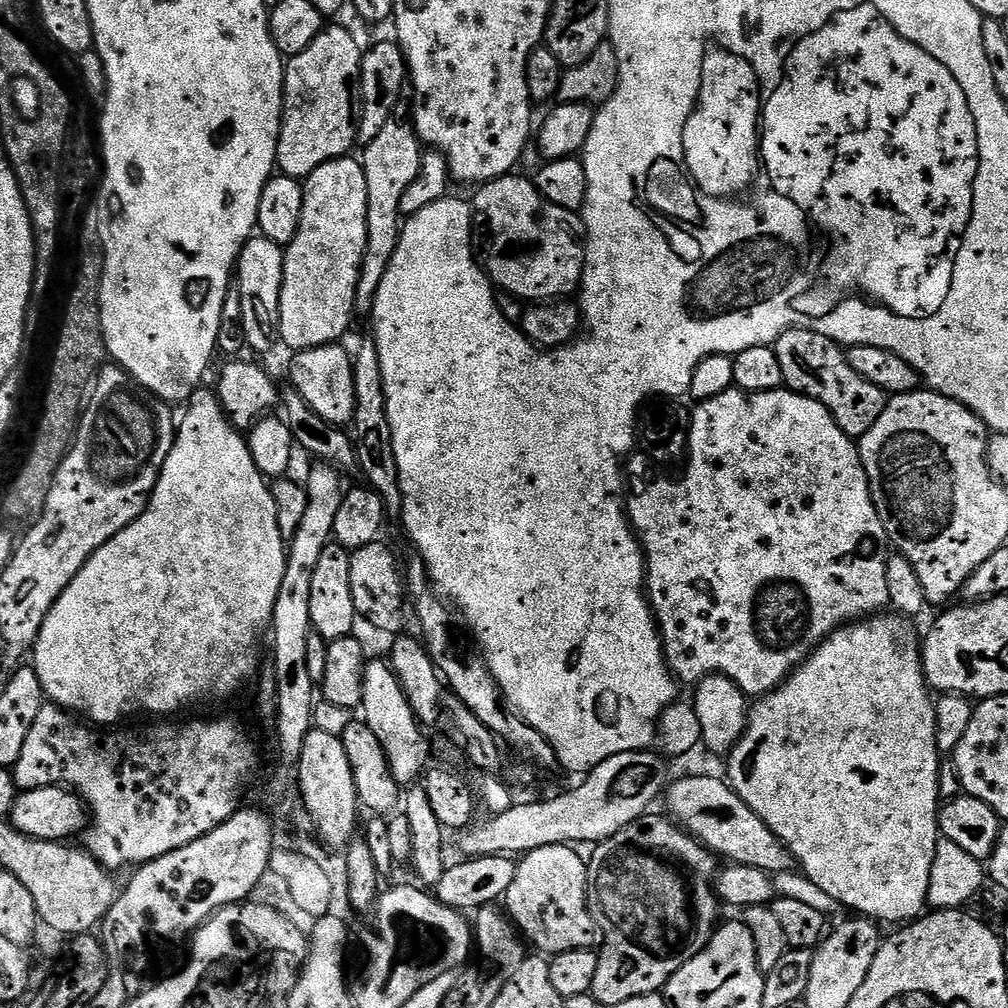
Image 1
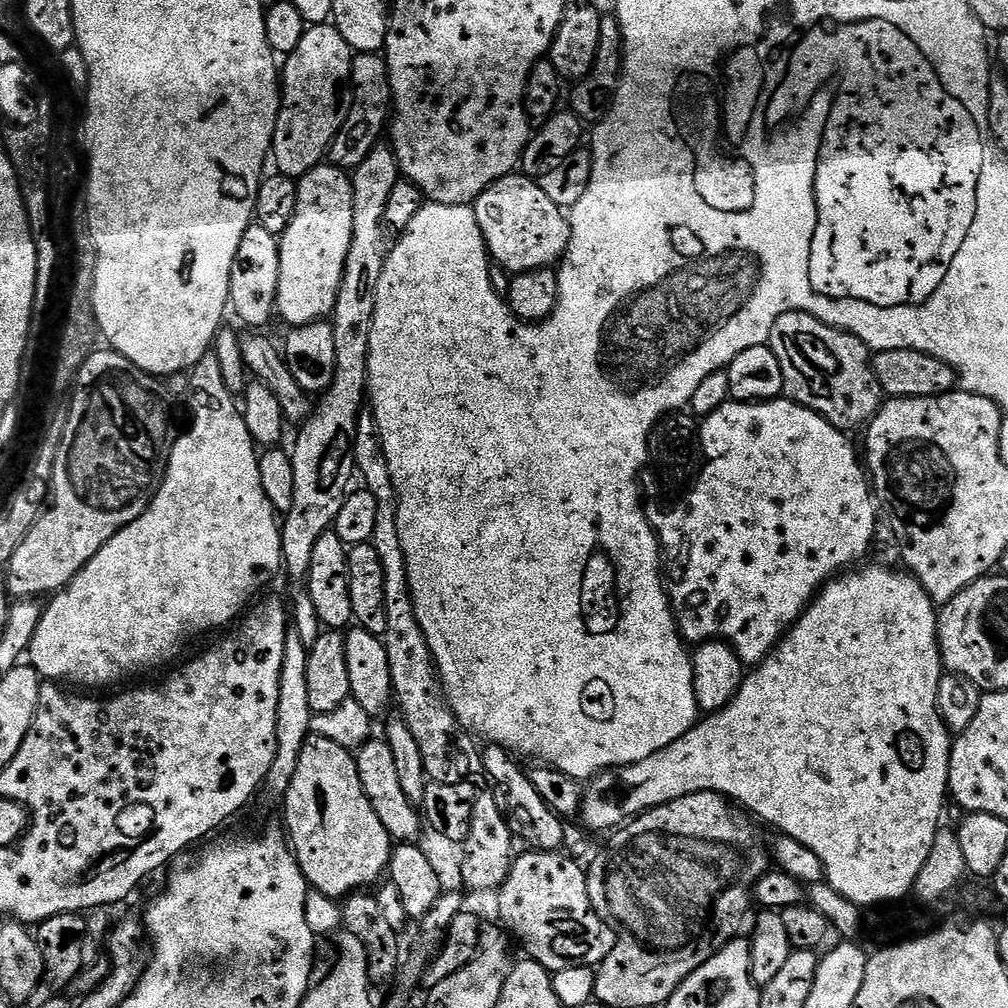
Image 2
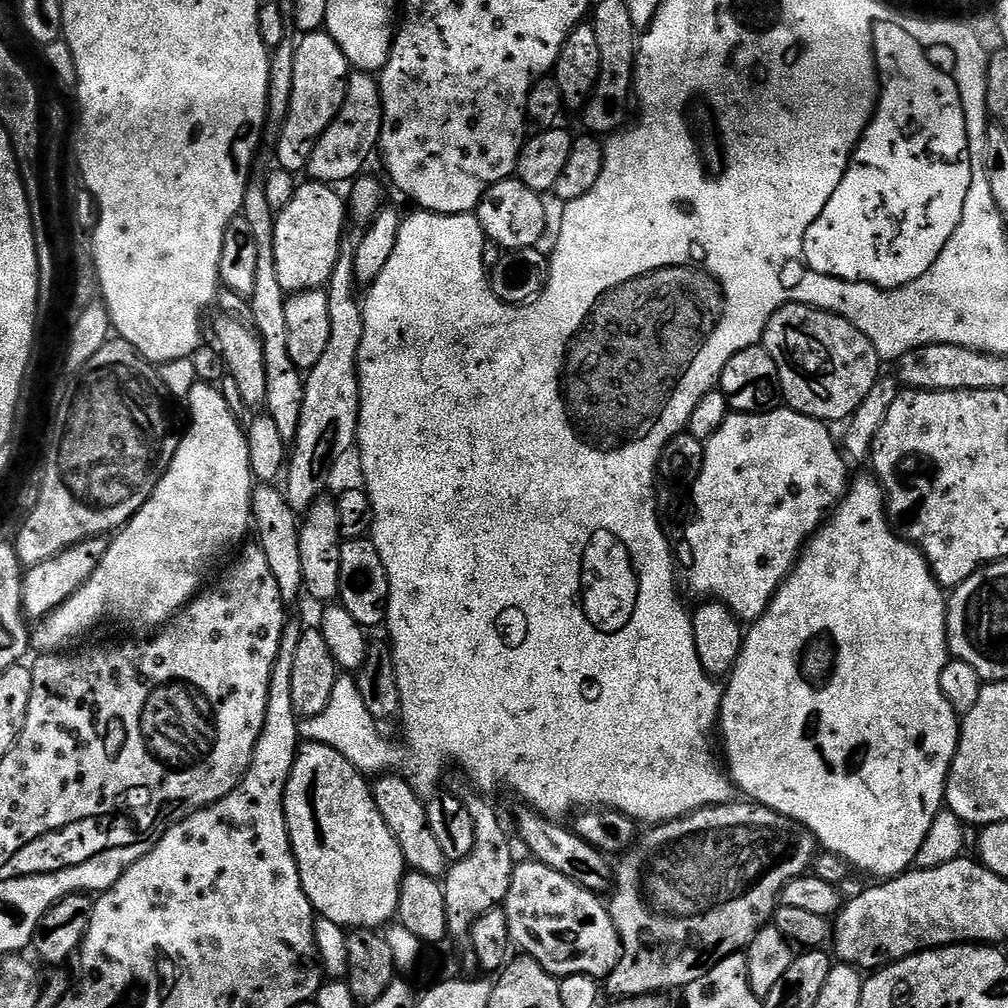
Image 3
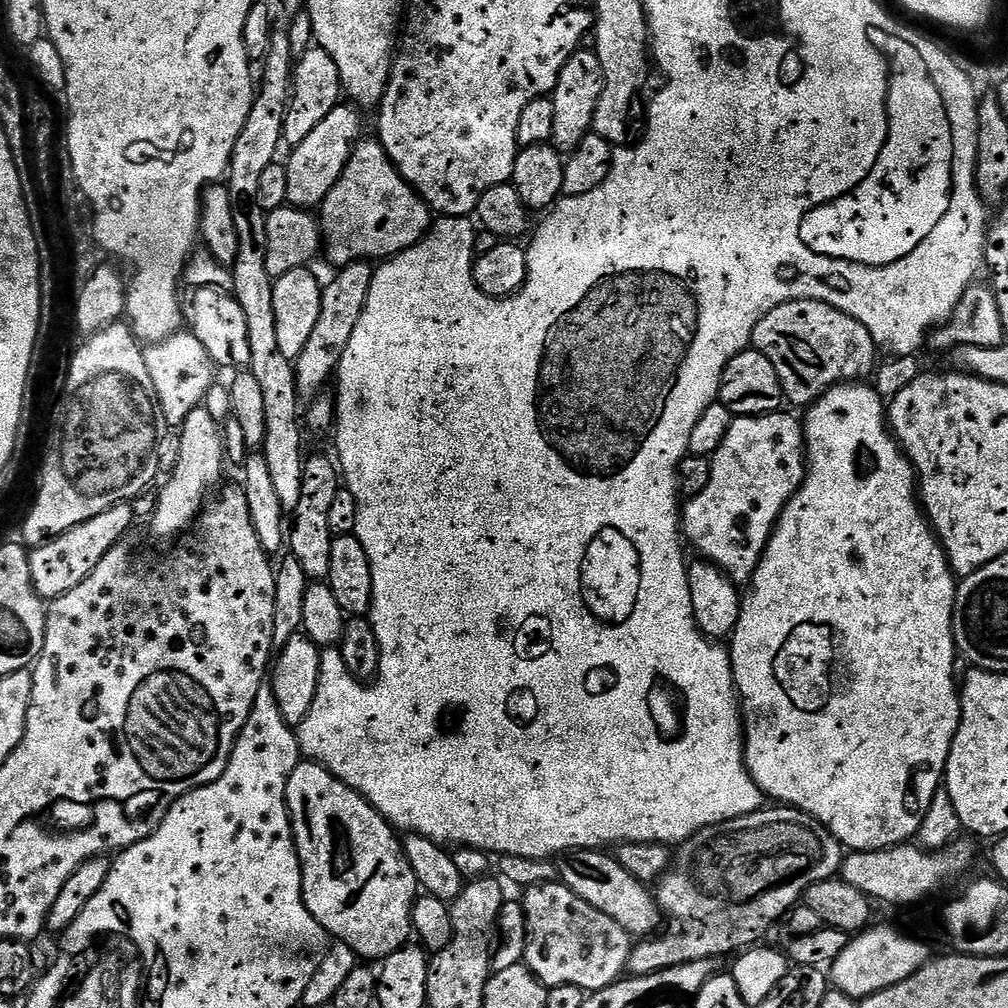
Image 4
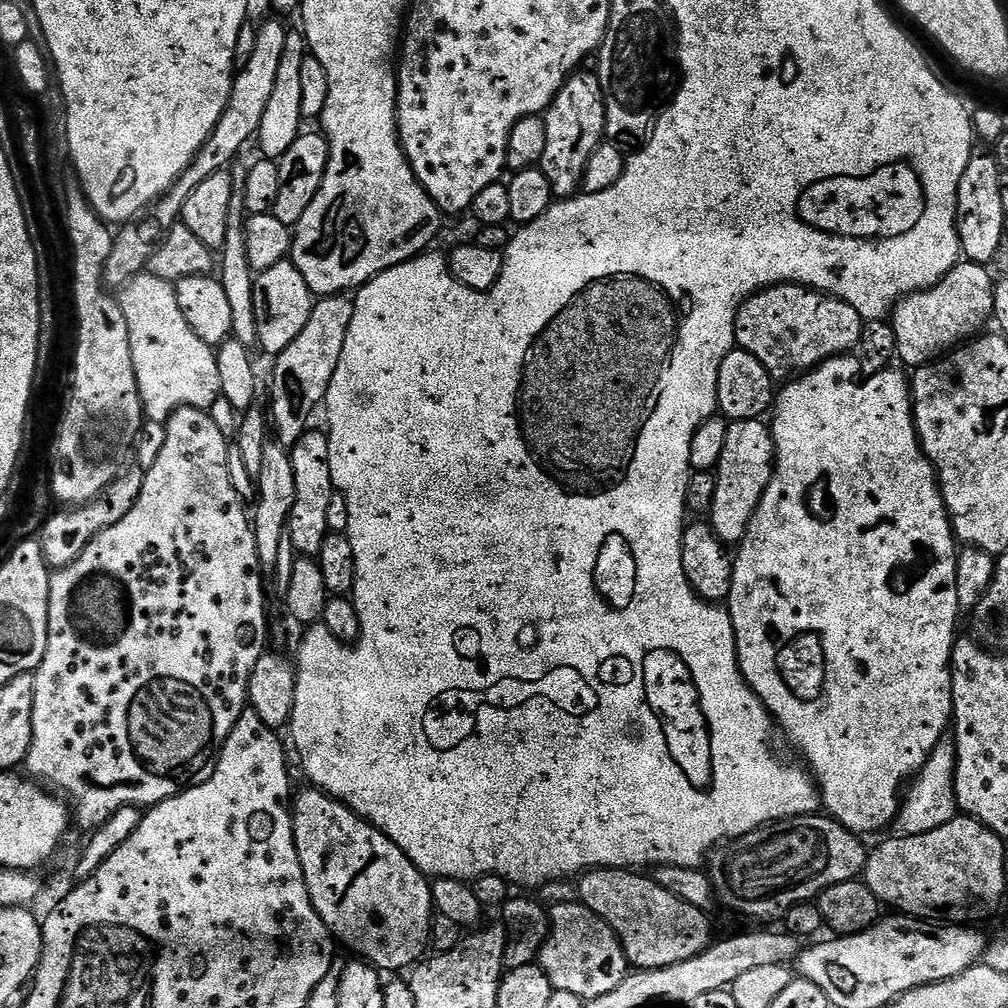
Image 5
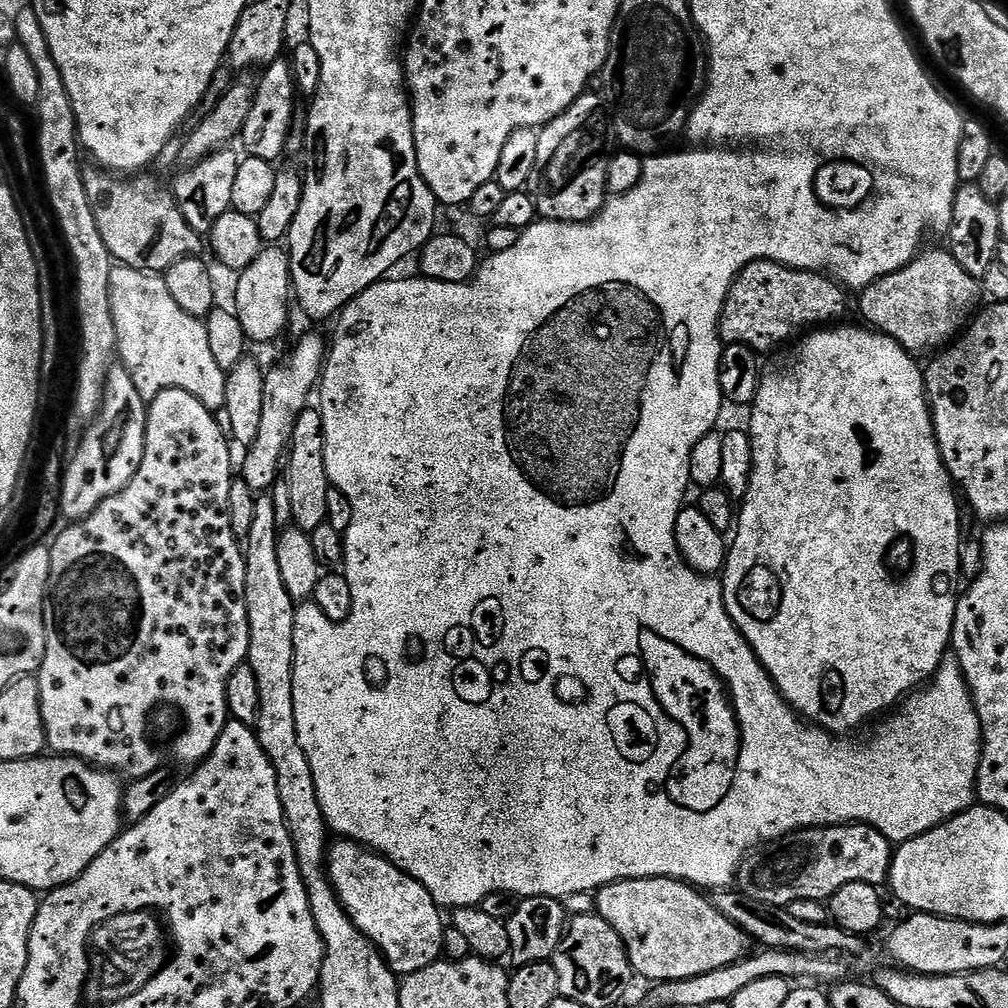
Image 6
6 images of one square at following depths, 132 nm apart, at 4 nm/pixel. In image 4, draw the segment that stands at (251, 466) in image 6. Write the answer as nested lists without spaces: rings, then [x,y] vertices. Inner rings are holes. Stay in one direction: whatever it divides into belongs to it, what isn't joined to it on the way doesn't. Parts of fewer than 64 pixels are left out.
[[[356,260],[345,264],[329,284],[322,288],[322,310],[318,314],[318,322],[306,342],[302,354],[294,362],[296,370],[296,385],[301,397],[312,398],[321,391],[324,383],[333,379],[334,373],[340,367],[340,359],[350,346],[350,334],[354,334],[354,326],[358,326],[358,318],[362,318],[366,298],[370,294],[370,282],[374,268],[369,261]]]

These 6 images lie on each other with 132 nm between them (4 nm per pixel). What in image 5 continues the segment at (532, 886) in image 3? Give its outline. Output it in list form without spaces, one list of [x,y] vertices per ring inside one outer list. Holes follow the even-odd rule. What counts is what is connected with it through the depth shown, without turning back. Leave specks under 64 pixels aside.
[[[579,902],[551,905],[548,916],[548,938],[540,950],[538,963],[550,978],[555,991],[578,994],[586,1002],[602,994],[610,994],[610,990],[614,990],[614,986],[621,984],[630,971],[628,954],[620,945],[620,939],[617,938],[612,927]]]

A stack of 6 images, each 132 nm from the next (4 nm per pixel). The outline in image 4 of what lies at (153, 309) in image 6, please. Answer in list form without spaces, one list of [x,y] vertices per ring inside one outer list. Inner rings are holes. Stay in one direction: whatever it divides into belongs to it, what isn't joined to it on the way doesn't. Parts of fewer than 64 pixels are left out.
[[[181,330],[162,342],[148,344],[144,348],[144,357],[146,370],[150,370],[150,382],[154,382],[159,415],[163,419],[165,416],[175,426],[183,425],[184,419],[205,403],[204,399],[212,388],[212,379],[216,376],[217,369],[210,354],[206,354],[206,346],[198,342],[191,330]]]

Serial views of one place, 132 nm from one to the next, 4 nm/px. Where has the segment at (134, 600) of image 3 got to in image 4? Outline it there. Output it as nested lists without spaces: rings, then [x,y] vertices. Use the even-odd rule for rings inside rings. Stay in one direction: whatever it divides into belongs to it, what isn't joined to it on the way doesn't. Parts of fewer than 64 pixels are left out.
[[[204,406],[195,408],[184,419],[179,429],[180,457],[176,460],[172,480],[165,482],[164,489],[156,500],[156,513],[152,516],[152,532],[156,536],[187,533],[209,499],[208,488],[214,487],[219,482],[224,466],[226,467],[225,442],[221,425],[212,421],[212,416],[206,409]]]

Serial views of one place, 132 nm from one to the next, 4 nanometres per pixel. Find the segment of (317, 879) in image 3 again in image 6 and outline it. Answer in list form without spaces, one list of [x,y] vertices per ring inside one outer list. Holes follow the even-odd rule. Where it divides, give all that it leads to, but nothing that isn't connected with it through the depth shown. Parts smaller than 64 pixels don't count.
[[[343,838],[337,839],[331,845],[326,857],[326,867],[328,881],[334,886],[336,897],[340,899],[346,914],[351,916],[358,930],[362,930],[364,937],[380,949],[381,956],[387,960],[389,968],[396,973],[397,977],[403,978],[418,970],[426,970],[426,966],[441,959],[446,920],[445,917],[444,920],[440,917],[442,915],[440,905],[434,902],[434,898],[430,898],[422,882],[407,876],[402,869],[391,864],[386,856],[357,844],[355,840]]]

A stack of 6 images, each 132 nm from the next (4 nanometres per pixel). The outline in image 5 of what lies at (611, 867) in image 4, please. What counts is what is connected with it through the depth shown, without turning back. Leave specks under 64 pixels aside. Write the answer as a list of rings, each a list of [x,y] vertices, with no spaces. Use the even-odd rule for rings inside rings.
[[[627,868],[591,869],[579,877],[579,903],[612,927],[613,932],[620,939],[620,945],[628,954],[629,965],[637,969],[674,966],[678,962],[686,962],[686,958],[694,958],[705,952],[714,940],[712,924],[708,921],[709,913],[705,909],[695,908],[682,902],[682,898],[674,898],[674,894],[662,890],[662,886],[658,886],[655,879],[648,877],[647,880],[640,875],[644,874]]]

